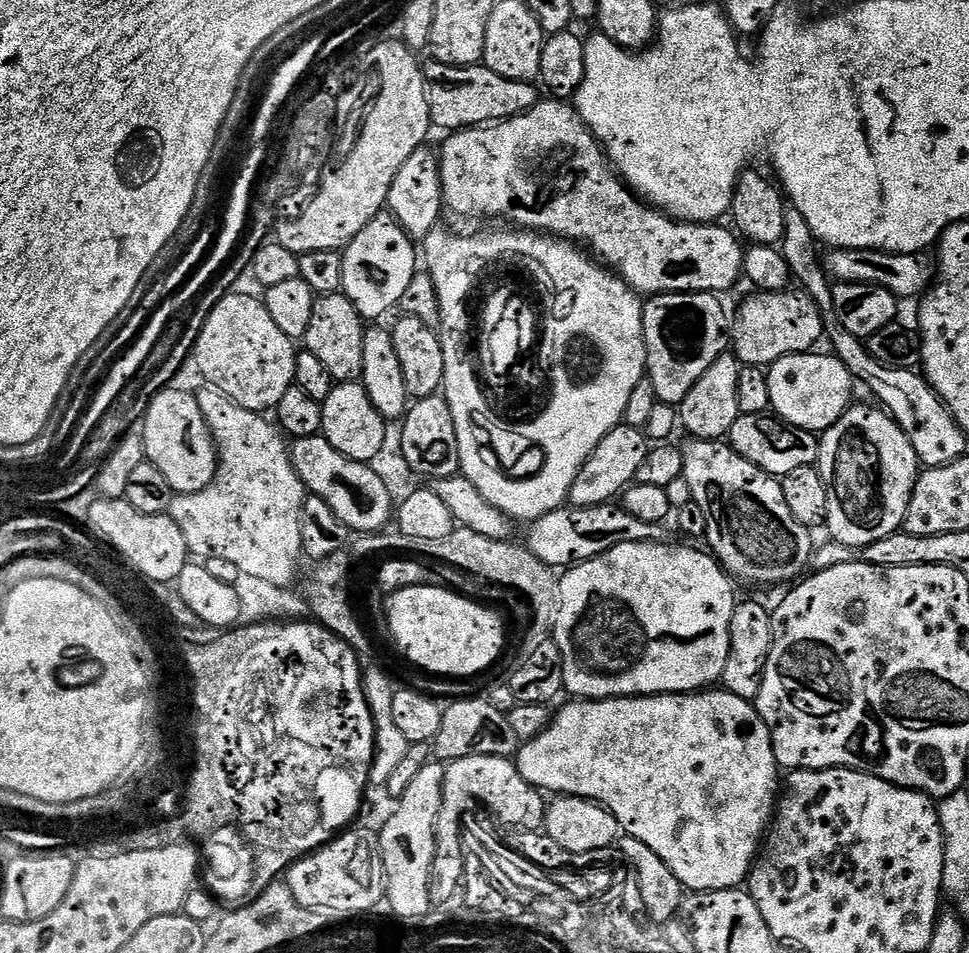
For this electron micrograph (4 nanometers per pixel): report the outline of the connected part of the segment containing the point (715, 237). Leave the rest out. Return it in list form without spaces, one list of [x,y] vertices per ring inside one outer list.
[[[544,98],[537,99],[536,105],[533,106],[530,110],[526,110],[520,116],[515,116],[514,118],[510,118],[509,120],[501,120],[495,124],[490,124],[487,126],[481,126],[479,128],[462,128],[451,133],[452,136],[448,141],[445,142],[444,145],[439,145],[438,155],[440,158],[440,177],[442,178],[442,190],[444,191],[444,206],[445,209],[450,213],[453,212],[456,216],[465,216],[468,220],[484,220],[487,216],[505,216],[506,219],[509,220],[509,225],[519,226],[524,230],[539,230],[544,234],[551,234],[556,238],[563,238],[565,240],[571,240],[573,242],[579,242],[585,249],[588,249],[591,252],[591,255],[595,257],[597,261],[603,262],[611,271],[615,272],[617,276],[620,277],[621,280],[625,280],[637,294],[643,294],[645,297],[651,298],[653,296],[658,296],[666,292],[711,292],[713,294],[725,294],[724,292],[728,292],[732,287],[735,286],[736,283],[741,283],[743,274],[744,274],[744,253],[746,251],[745,245],[741,243],[738,239],[737,233],[733,231],[731,227],[728,228],[720,228],[719,223],[715,224],[685,224],[683,222],[677,222],[672,219],[671,216],[665,214],[661,209],[652,207],[651,204],[645,202],[641,197],[637,196],[635,192],[632,191],[631,188],[628,187],[627,184],[624,183],[623,180],[620,179],[617,169],[614,167],[611,160],[608,158],[607,152],[604,150],[603,144],[597,140],[596,136],[593,134],[591,130],[586,126],[586,122],[582,117],[576,115],[576,109],[573,107],[571,103],[565,102],[560,98],[547,98],[548,100],[544,100]]]

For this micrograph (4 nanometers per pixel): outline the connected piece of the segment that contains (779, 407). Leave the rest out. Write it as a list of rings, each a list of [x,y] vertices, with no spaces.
[[[819,351],[799,352],[767,365],[771,411],[787,424],[807,432],[823,434],[844,417],[852,400],[854,381],[850,370],[834,354],[819,356]]]

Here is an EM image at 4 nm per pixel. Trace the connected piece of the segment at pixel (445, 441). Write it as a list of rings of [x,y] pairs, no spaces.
[[[437,394],[427,396],[407,409],[403,417],[404,429],[400,432],[400,452],[404,460],[420,476],[425,476],[428,482],[442,478],[450,478],[460,472],[460,449],[462,442],[454,426],[454,414],[450,410],[447,399]]]

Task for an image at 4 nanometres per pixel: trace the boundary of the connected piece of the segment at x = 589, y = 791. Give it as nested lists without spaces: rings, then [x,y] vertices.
[[[701,690],[687,694],[669,694],[666,696],[617,696],[615,700],[582,700],[573,699],[560,713],[551,717],[551,724],[544,728],[533,740],[521,743],[516,753],[516,769],[535,788],[545,793],[562,796],[577,796],[583,800],[592,800],[601,804],[618,818],[621,829],[633,836],[638,842],[646,842],[666,866],[678,878],[689,893],[721,892],[727,888],[739,889],[747,881],[748,873],[762,848],[762,841],[769,831],[778,807],[778,784],[776,772],[778,765],[774,758],[774,746],[766,722],[756,713],[756,705],[751,700],[743,700],[727,690]]]

